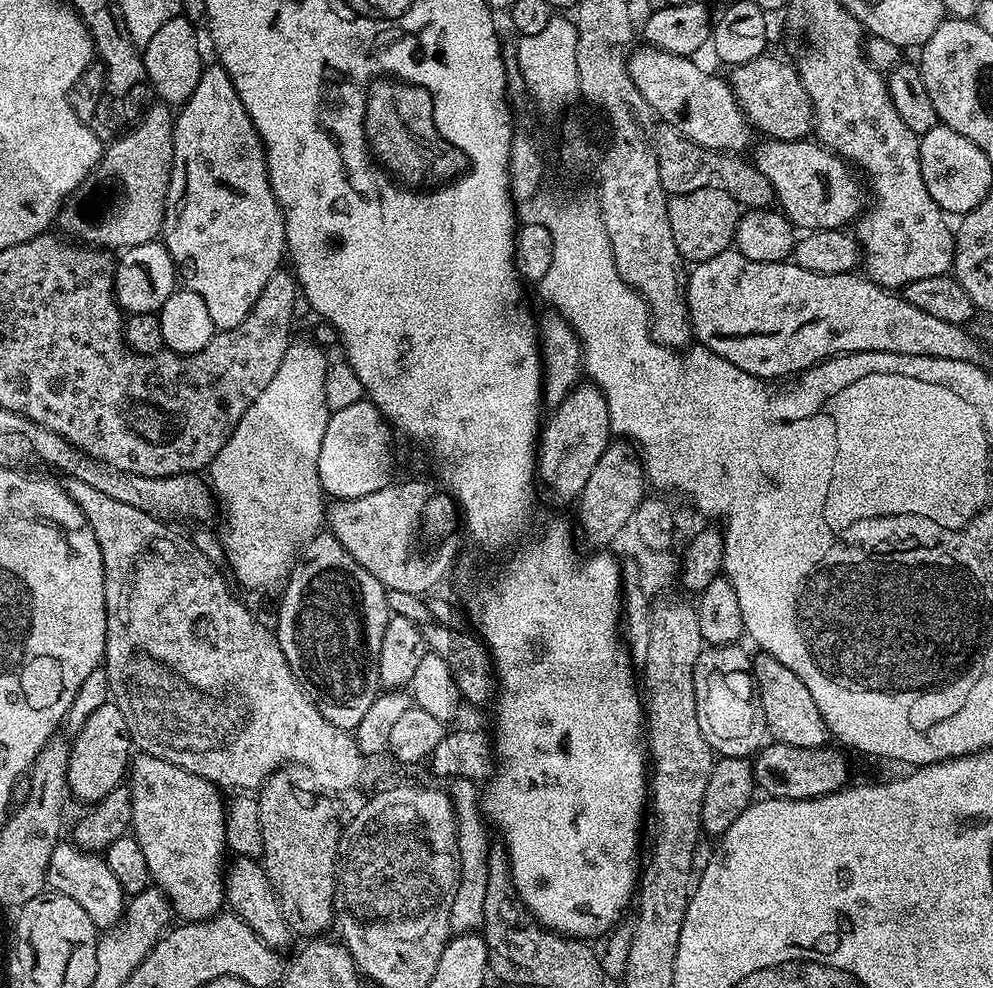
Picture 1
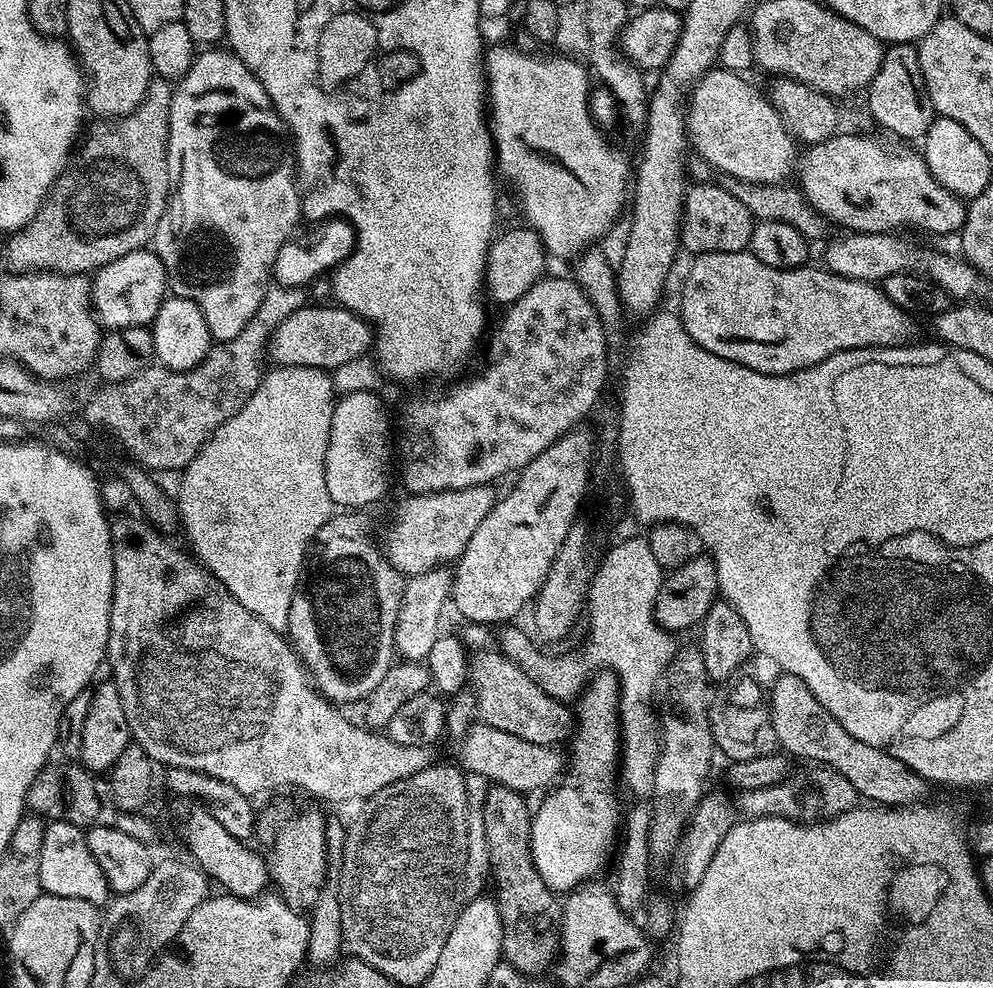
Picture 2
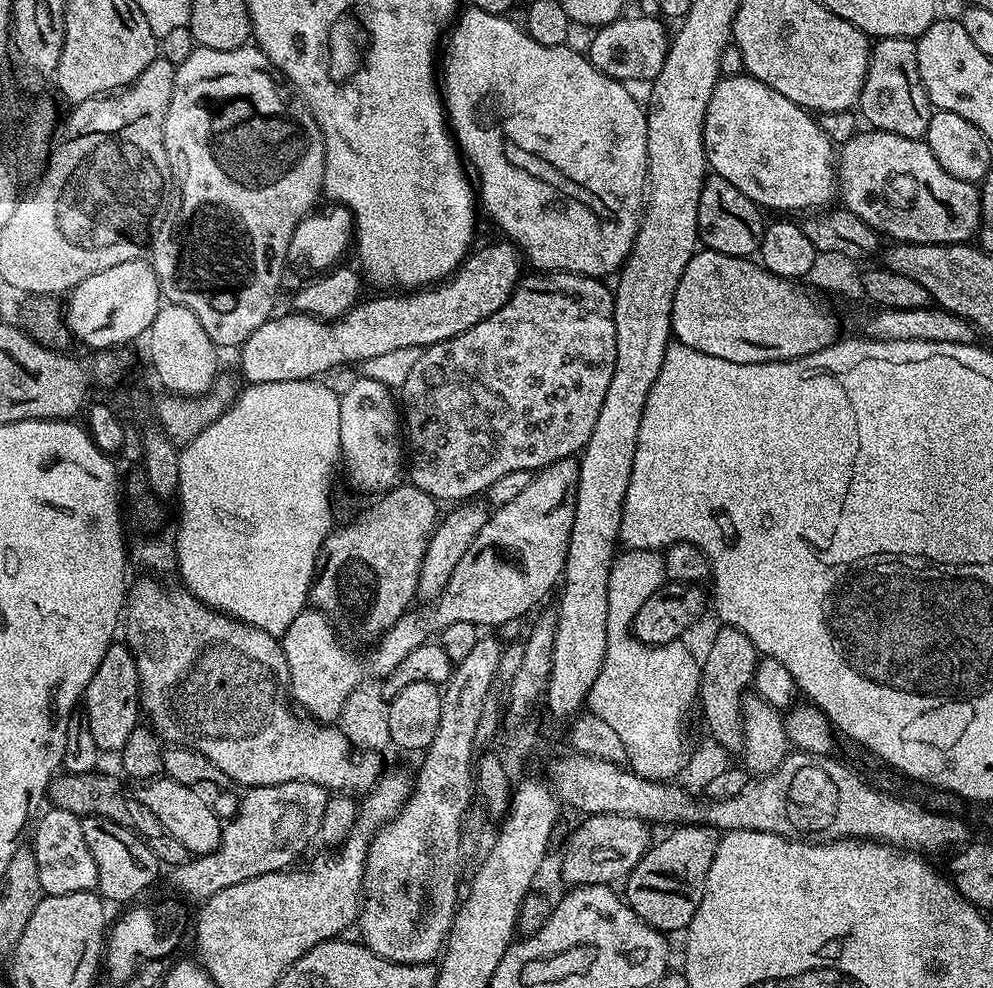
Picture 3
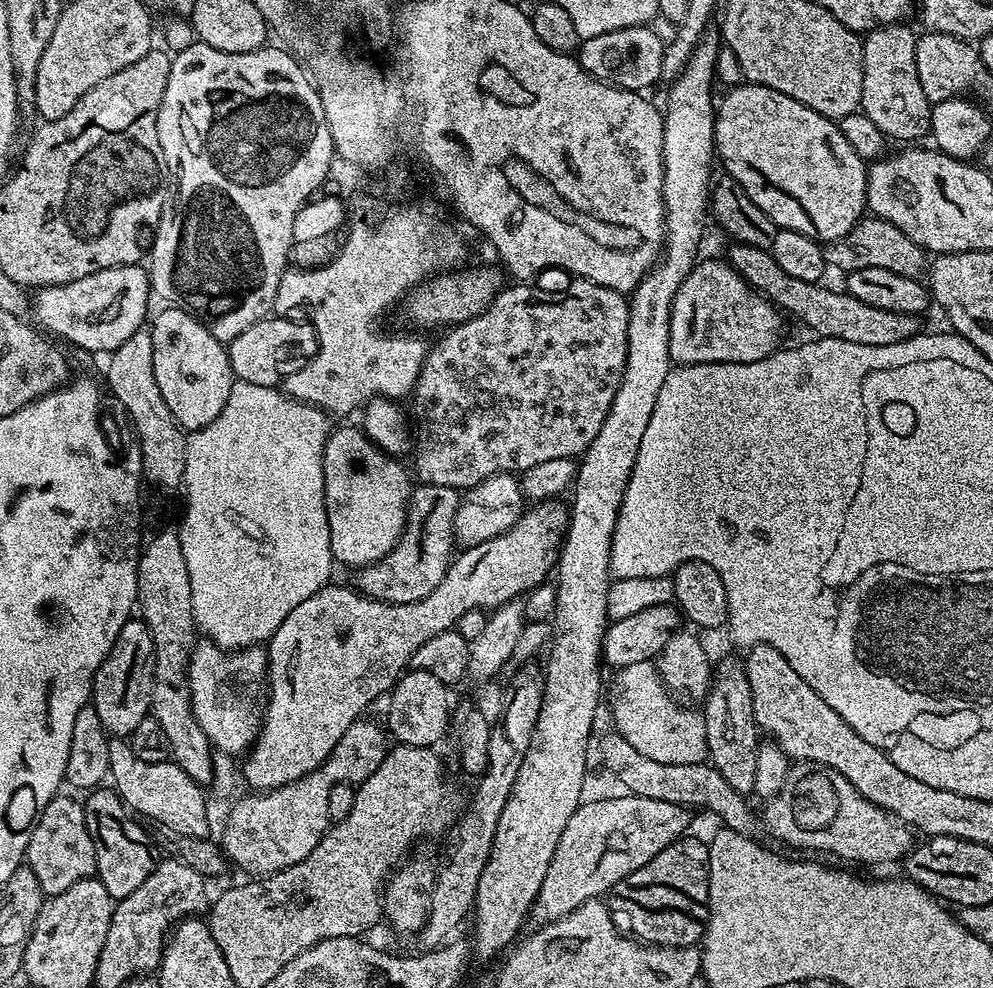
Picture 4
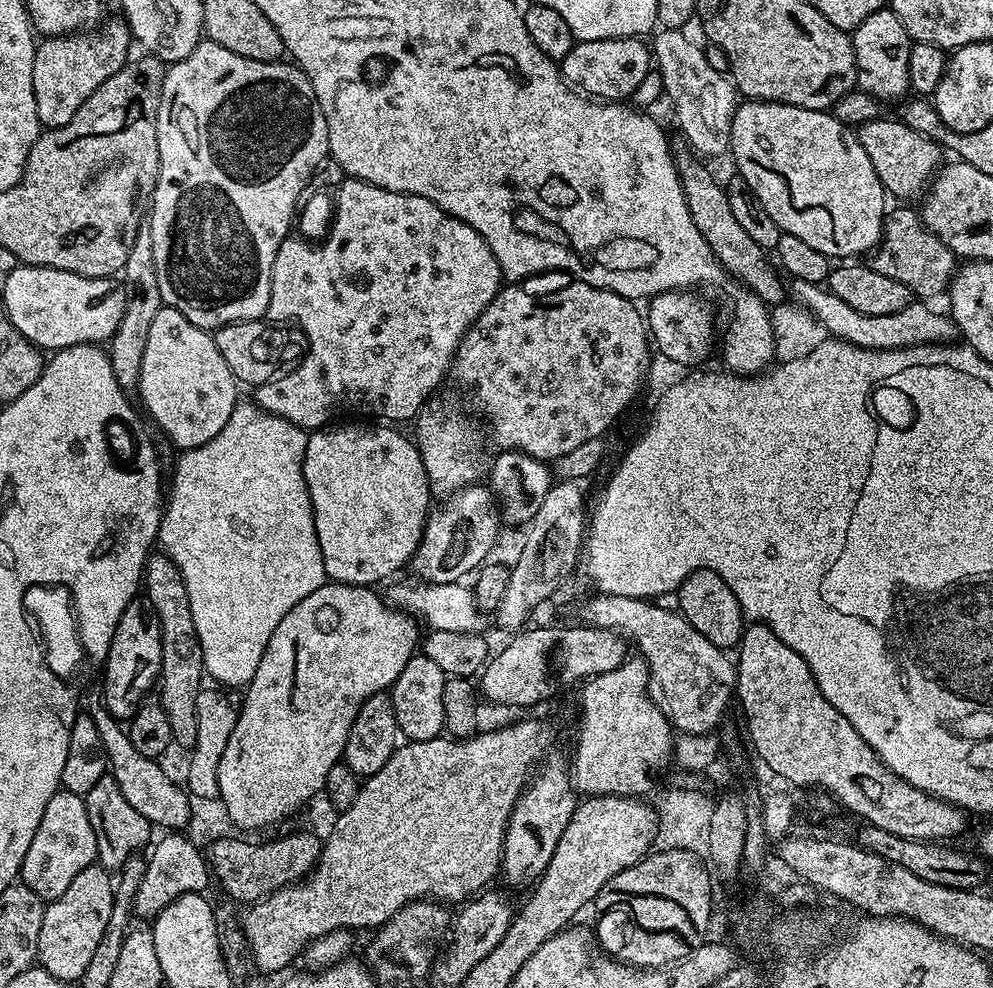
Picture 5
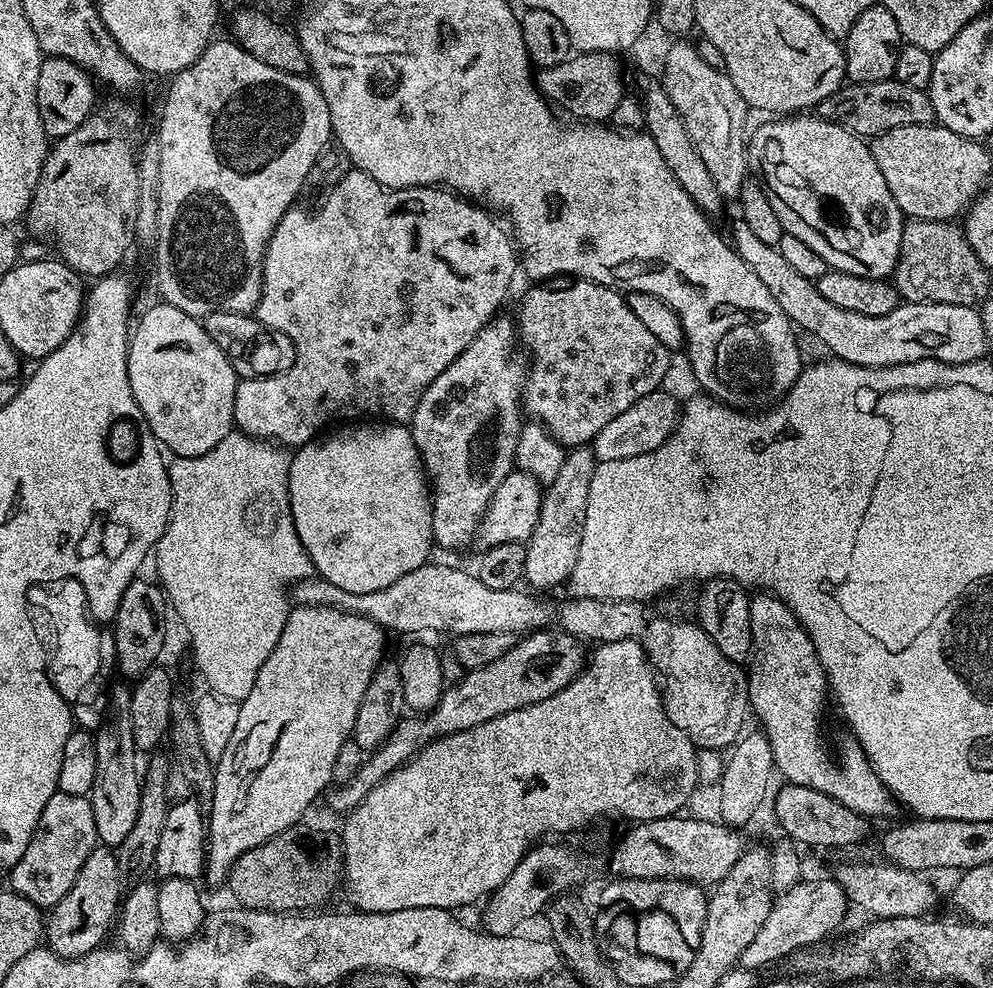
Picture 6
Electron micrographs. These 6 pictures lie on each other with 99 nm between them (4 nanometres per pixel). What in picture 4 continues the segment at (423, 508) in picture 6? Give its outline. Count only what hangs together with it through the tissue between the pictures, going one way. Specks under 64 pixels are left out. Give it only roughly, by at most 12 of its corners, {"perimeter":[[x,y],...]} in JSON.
{"perimeter":[[359,427],[328,433],[330,550],[352,570],[408,522],[413,477]]}

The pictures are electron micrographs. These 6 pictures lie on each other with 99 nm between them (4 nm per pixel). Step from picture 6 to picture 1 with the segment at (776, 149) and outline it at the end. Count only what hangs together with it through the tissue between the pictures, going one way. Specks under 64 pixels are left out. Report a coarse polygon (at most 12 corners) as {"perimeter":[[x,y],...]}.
{"perimeter":[[651,46],[628,73],[669,129],[743,153],[754,129],[731,83]]}

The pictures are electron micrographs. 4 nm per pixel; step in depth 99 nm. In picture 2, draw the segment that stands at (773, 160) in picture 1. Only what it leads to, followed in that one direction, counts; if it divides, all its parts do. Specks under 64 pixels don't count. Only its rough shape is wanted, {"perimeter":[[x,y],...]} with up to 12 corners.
{"perimeter":[[845,131],[803,149],[805,198],[848,232],[959,233],[915,147]]}

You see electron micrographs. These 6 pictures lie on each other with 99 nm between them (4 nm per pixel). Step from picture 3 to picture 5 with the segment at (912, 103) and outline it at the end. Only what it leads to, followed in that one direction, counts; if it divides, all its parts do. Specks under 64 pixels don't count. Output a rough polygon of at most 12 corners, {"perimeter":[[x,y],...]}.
{"perimeter":[[885,6],[850,35],[856,88],[879,102],[912,86],[914,41]]}

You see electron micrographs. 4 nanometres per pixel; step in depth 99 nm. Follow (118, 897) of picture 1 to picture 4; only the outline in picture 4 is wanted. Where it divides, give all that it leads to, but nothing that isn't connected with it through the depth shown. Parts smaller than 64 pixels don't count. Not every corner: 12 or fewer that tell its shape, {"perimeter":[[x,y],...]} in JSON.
{"perimeter":[[83,803],[41,807],[26,866],[45,897],[96,876]]}

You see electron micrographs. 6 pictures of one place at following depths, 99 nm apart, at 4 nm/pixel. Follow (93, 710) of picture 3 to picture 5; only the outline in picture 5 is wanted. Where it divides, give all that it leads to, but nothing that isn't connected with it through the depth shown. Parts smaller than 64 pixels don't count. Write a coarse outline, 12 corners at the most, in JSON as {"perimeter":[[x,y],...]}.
{"perimeter":[[131,600],[107,641],[104,704],[131,720],[157,687],[158,614]]}

